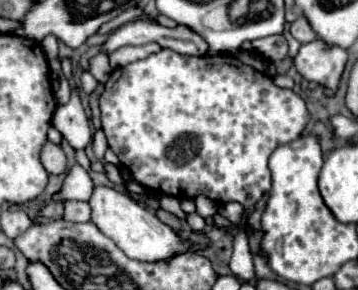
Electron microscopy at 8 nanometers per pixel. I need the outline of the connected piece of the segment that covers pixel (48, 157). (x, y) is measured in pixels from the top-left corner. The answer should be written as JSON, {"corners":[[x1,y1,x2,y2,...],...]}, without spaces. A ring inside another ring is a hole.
{"corners":[[51,141,45,143,43,151,41,151,41,163,45,167,47,173,55,175,55,173,63,173,67,167,67,157,63,153,63,149]]}

